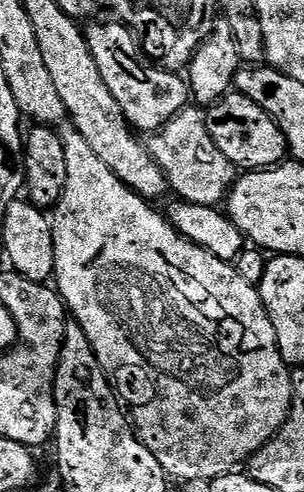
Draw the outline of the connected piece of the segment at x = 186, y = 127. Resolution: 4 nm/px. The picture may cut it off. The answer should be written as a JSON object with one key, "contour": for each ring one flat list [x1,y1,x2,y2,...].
{"contour":[[186,106,167,126,148,136,147,146,153,160,163,169,172,192,177,193,178,200,204,207,217,207,226,202,239,171,227,157,223,157,223,149,215,145,205,124,204,110]]}

